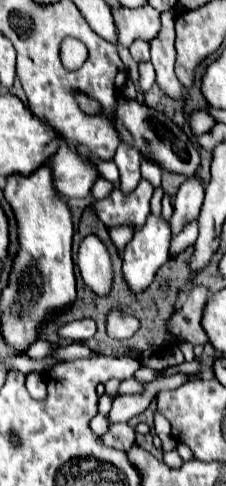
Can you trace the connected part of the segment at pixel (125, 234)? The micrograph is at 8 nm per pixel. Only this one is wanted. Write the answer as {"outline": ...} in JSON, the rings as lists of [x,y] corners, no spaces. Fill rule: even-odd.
{"outline":[[[121,226],[121,228],[111,228],[111,230],[109,230],[109,238],[111,238],[111,242],[115,244],[119,256],[121,256],[121,252],[123,252],[125,244],[131,240],[131,236],[133,236],[133,230],[131,230],[129,226]]]}

